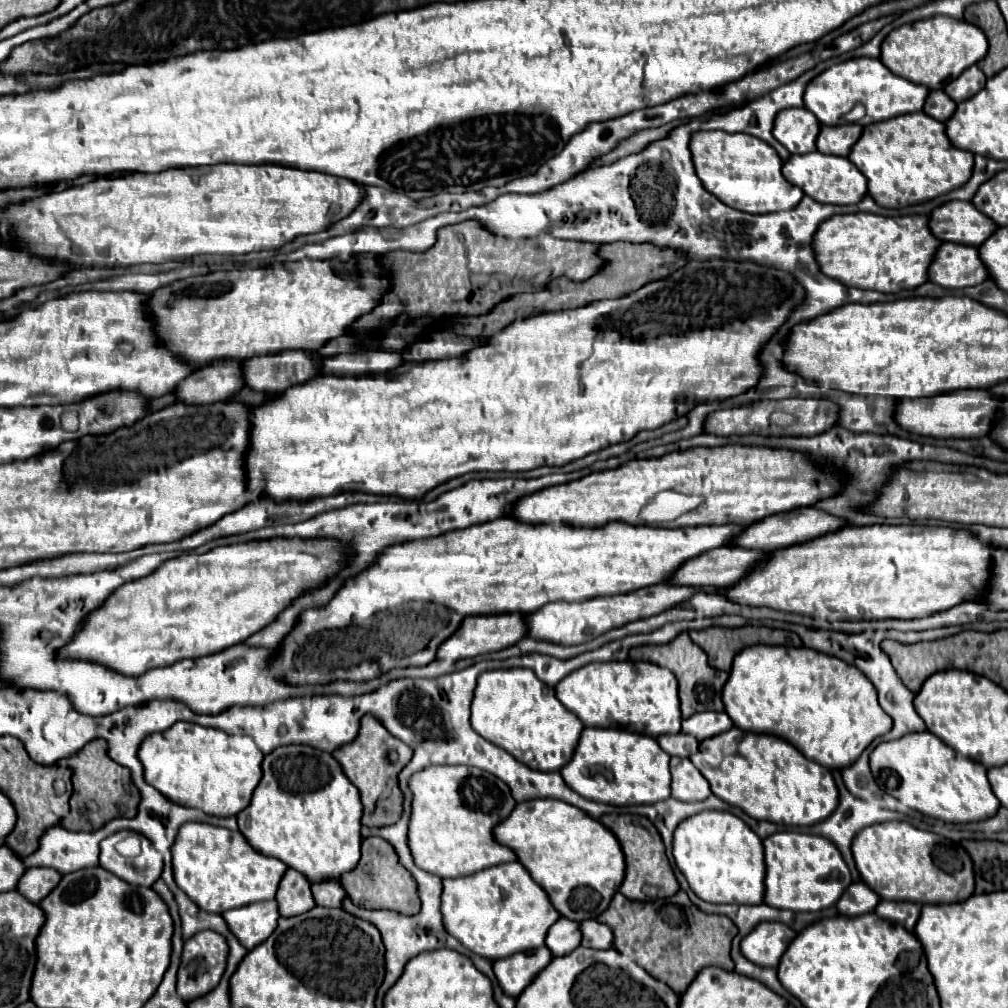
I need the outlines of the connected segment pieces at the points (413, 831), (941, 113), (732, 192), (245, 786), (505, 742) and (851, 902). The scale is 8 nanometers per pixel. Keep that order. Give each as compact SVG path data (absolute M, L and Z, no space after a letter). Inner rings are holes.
M427 766L409 778L409 790L413 800L411 800L407 844L415 866L439 878L457 878L495 864L515 860L515 854L509 848L497 844L493 838L493 826L505 820L517 804L507 784L503 784L497 776L491 776L489 772L471 766Z
M933 90L927 96L925 108L923 108L925 114L929 114L931 118L935 118L939 122L947 122L955 110L957 110L957 104L943 90Z
M711 130L711 132L695 132L691 136L691 154L695 172L711 194L715 194L723 204L749 212L749 214L769 214L769 212L781 212L781 210L793 210L801 198L801 188L795 188L793 184L787 184L781 174L781 158L763 140L751 136L751 134L729 134L723 130Z
M177 722L165 732L147 736L139 746L139 762L143 764L143 774L147 784L159 790L167 800L183 804L187 808L203 810L209 816L235 816L247 808L251 794L261 778L263 754L255 742L247 736L229 736L215 728L203 728L193 722Z
M513 668L513 670L493 670L483 672L477 680L475 698L471 704L471 726L473 730L489 740L491 744L507 750L515 760L527 764L529 768L563 768L563 764L571 762L579 736L583 732L583 722L569 712L555 696L555 688L543 684L535 672L529 668Z
M853 882L835 906L843 916L863 916L867 912L873 912L877 902L879 896L871 888L867 888L863 882Z

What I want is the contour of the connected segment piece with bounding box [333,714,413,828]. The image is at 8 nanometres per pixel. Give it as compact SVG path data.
M365 714L361 718L357 738L353 742L343 744L341 748L337 748L333 752L333 758L341 764L343 774L349 778L349 782L353 786L357 786L357 790L361 794L361 804L363 804L363 820L361 822L365 826L369 826L369 828L377 826L379 828L379 826L395 824L395 820L399 820L403 794L397 788L397 774L411 760L411 756L413 756L411 748L407 748L407 744L403 744L401 740L393 738L369 714Z

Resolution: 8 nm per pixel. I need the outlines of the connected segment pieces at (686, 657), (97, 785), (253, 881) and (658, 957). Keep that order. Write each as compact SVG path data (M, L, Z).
M683 632L679 634L673 642L663 644L663 646L637 646L629 652L631 660L645 660L653 662L657 666L669 668L677 682L679 682L679 700L681 700L681 714L683 718L693 716L695 712L705 712L705 710L715 710L723 712L723 702L721 702L721 682L717 682L717 670L711 668L707 662L707 654L691 642L689 634Z
M93 740L79 754L65 758L65 766L73 770L73 798L79 798L77 802L71 802L71 812L61 820L61 826L67 830L89 832L101 828L113 818L133 818L137 814L139 792L131 782L131 774L127 768L119 766L117 762L111 762L105 752L105 746L105 740Z
M187 822L179 830L179 834L171 846L171 864L173 864L173 878L175 878L177 886L201 910L211 912L211 914L223 914L225 910L231 910L231 908L241 908L241 906L247 906L253 902L273 900L275 892L277 892L277 884L279 884L283 872L287 870L287 866L281 860L255 852L247 844L247 840L243 838L241 832L237 832L237 830L233 832L233 830L211 826L211 824L197 824L197 822Z
M679 890L673 898L651 902L631 902L625 896L615 894L607 910L597 920L613 930L613 948L617 952L631 958L653 978L669 984L669 988L677 994L681 994L705 966L733 970L729 948L735 936L735 924L731 924L725 916L709 916L701 912L687 902L683 890Z

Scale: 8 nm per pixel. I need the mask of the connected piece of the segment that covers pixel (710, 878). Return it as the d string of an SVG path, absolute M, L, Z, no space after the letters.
M705 810L683 820L673 834L673 858L691 890L711 904L761 904L765 862L759 836L735 814Z

